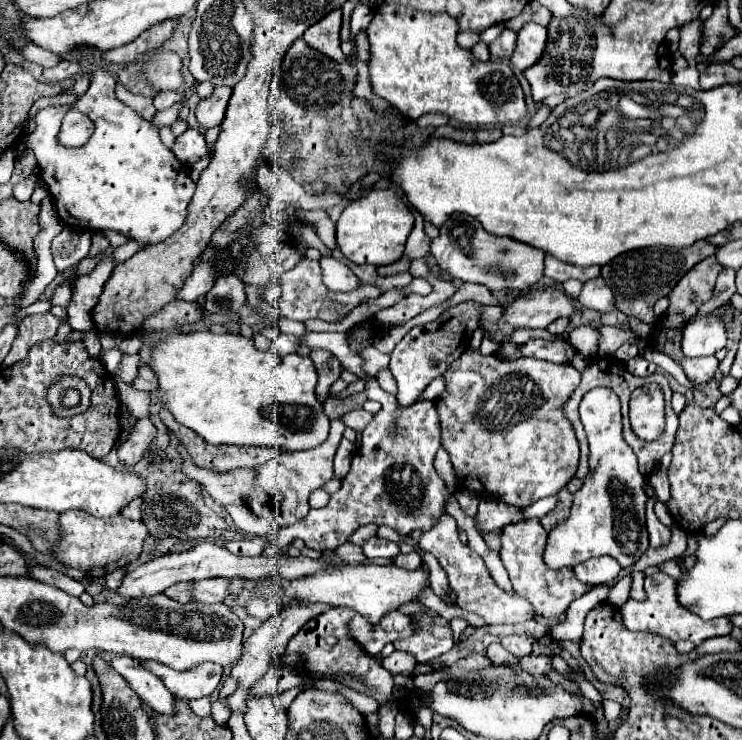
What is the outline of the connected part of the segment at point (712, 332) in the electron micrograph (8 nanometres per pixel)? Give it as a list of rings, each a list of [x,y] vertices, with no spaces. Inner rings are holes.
[[[714,314],[698,318],[694,324],[688,324],[682,332],[682,352],[688,358],[712,356],[716,350],[726,346],[726,330],[720,318]]]

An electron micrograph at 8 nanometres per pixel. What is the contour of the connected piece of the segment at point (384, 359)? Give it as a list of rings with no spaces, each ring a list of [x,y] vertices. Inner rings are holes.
[[[373,345],[364,348],[359,355],[364,360],[364,372],[374,377],[379,370],[387,368],[390,362],[390,355],[379,352]]]

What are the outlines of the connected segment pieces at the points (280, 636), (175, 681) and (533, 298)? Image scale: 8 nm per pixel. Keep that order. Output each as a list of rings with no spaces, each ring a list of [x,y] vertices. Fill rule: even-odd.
[[[284,606],[280,610],[278,616],[268,618],[248,640],[246,640],[246,650],[242,650],[242,662],[238,662],[238,666],[232,668],[232,678],[236,678],[238,688],[234,694],[230,694],[226,698],[226,704],[230,708],[230,712],[240,712],[246,714],[246,694],[250,694],[252,686],[258,682],[258,678],[262,678],[262,674],[266,674],[266,670],[270,668],[270,654],[284,654],[286,646],[290,642],[290,638],[294,638],[294,634],[298,634],[298,630],[310,622],[310,618],[316,618],[318,614],[322,614],[324,610],[328,610],[330,606]]]
[[[154,660],[144,662],[144,666],[152,670],[176,698],[184,700],[210,696],[222,680],[222,666],[214,666],[212,662],[202,662],[202,666],[194,666],[194,670],[186,672],[170,670],[168,666]]]
[[[552,288],[530,290],[528,294],[516,298],[512,304],[506,304],[504,318],[498,332],[484,332],[498,342],[508,342],[510,334],[518,326],[546,328],[556,318],[570,318],[576,312],[576,300],[568,298],[564,292]]]

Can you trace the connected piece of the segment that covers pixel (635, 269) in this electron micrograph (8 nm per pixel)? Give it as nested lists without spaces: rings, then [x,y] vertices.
[[[698,240],[698,242],[694,242],[694,246],[688,246],[688,248],[682,248],[682,250],[670,250],[670,248],[632,250],[632,252],[616,256],[612,262],[602,266],[602,278],[612,288],[620,312],[638,314],[638,318],[642,322],[652,324],[654,322],[654,312],[652,312],[654,302],[658,298],[666,296],[678,284],[678,280],[690,268],[694,268],[700,260],[704,260],[708,256],[714,256],[716,250],[718,250],[718,246],[712,246],[706,240]]]

